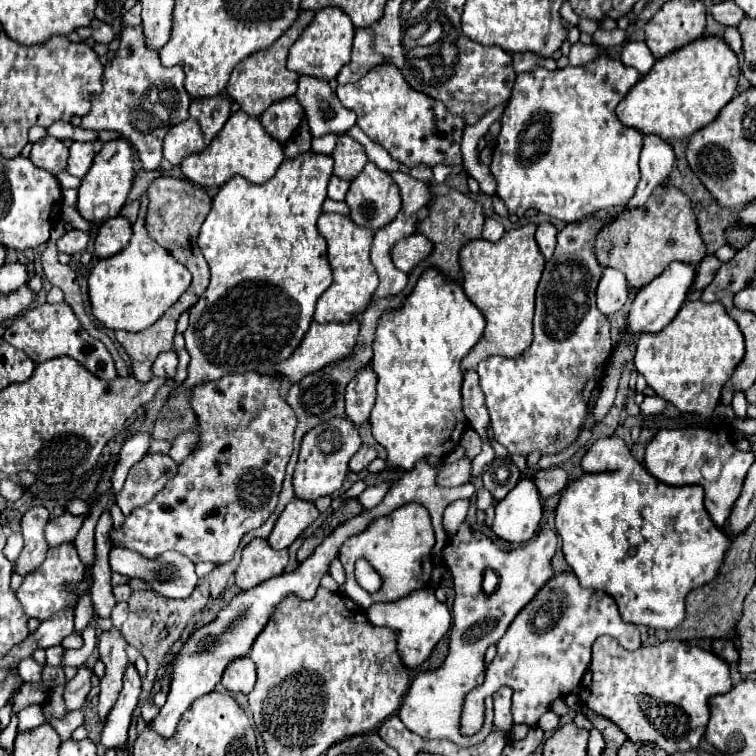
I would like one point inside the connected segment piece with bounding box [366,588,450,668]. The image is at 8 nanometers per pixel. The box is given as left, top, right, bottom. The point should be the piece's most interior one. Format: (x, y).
(420, 620)

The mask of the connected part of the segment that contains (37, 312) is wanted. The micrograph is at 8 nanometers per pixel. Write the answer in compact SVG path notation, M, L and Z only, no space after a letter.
M66 302L42 304L42 306L28 310L22 318L14 320L14 324L4 334L4 340L10 342L14 348L24 350L36 364L56 358L56 356L70 356L70 358L78 360L86 370L90 370L92 374L96 374L98 378L102 378L106 382L118 378L114 360L112 360L108 348L100 340L92 338L80 326L80 322L76 322L76 316L72 314L72 308Z

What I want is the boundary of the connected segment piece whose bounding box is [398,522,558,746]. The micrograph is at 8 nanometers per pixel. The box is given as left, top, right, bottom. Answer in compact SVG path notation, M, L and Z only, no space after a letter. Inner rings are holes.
M462 522L460 530L450 538L444 548L444 562L448 564L454 583L452 604L452 628L450 628L450 650L444 664L434 672L418 674L398 710L400 720L408 730L418 734L424 740L450 740L458 746L474 746L482 742L492 730L492 698L486 698L486 718L474 736L460 734L460 712L466 700L466 694L484 682L484 652L490 644L496 644L516 614L534 598L534 594L554 576L550 560L556 550L556 532L544 524L540 532L526 544L514 550L500 550L492 538L474 530L468 522ZM484 570L494 570L500 578L500 584L492 596L482 592Z

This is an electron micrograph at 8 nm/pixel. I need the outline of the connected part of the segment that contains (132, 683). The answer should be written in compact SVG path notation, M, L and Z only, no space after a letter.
M128 664L126 672L124 672L124 686L122 686L120 698L118 698L116 706L112 708L112 712L108 714L108 720L102 728L102 744L106 748L124 746L124 742L128 738L132 710L138 704L138 696L140 696L140 676L136 672L136 666Z

